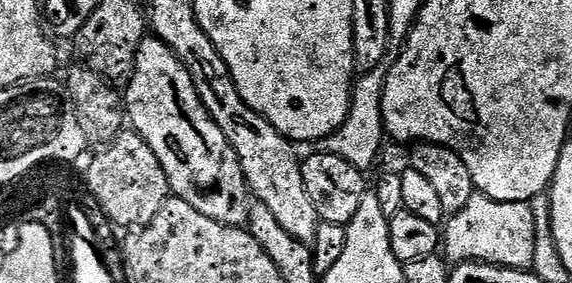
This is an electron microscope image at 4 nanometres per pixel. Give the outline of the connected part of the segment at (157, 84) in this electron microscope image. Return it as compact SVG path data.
M157 37L144 38L137 48L135 70L131 74L131 81L125 87L125 114L129 119L130 129L139 134L145 144L153 148L153 156L161 160L161 168L165 168L165 176L169 180L174 197L185 200L185 204L193 204L193 208L197 208L201 216L209 216L209 220L237 227L246 223L249 191L237 152L233 152L229 140L225 140L225 132L217 128L217 124L201 104L201 96L185 64L181 64L178 56Z

